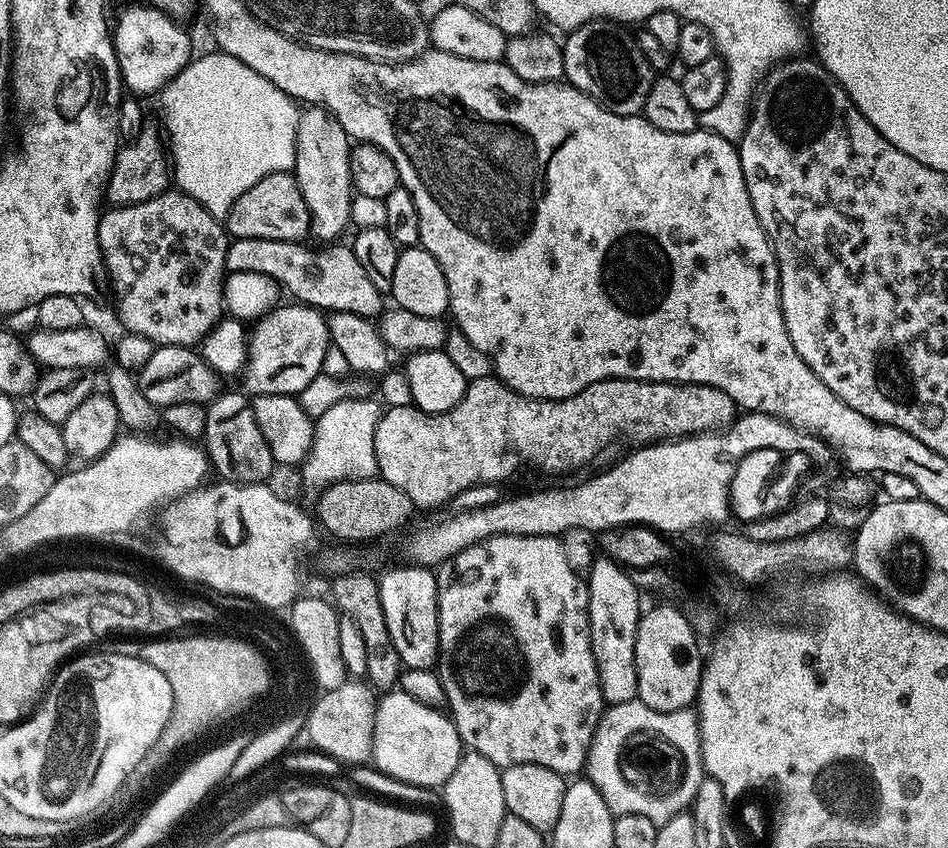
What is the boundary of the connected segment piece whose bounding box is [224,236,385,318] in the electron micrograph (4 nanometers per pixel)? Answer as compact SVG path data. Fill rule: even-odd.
M242 236L229 243L224 266L229 273L246 271L268 275L285 293L292 295L289 297L305 306L327 310L329 313L349 312L367 318L381 315L385 297L378 286L370 282L366 269L359 264L358 258L354 258L351 247L320 246L320 249L316 249L307 248L306 245L291 240Z

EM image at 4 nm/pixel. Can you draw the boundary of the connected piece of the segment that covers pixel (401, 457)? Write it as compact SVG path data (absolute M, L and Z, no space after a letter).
M495 375L480 376L467 385L465 396L453 409L446 410L444 413L428 413L412 404L389 407L381 415L374 430L374 454L377 455L377 473L379 479L390 482L390 486L398 486L406 498L410 498L417 509L436 508L439 504L446 505L452 502L458 494L467 488L478 484L499 485L500 480L507 476L512 476L523 464L529 464L532 468L537 468L540 472L572 472L575 468L584 468L595 456L603 454L607 448L612 448L615 444L634 444L630 446L643 446L657 442L675 442L688 436L698 436L701 434L716 434L721 430L727 429L729 425L737 419L738 405L727 396L722 390L714 386L705 384L673 384L671 382L657 382L654 380L599 380L590 386L586 386L578 394L574 394L565 400L535 400L533 396L524 396L521 392L515 392L508 387L503 380Z

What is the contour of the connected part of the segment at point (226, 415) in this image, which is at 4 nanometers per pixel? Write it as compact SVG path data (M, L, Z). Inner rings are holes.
M217 395L216 399L207 405L202 447L221 481L244 485L263 484L271 477L274 469L270 446L258 428L251 407L240 408L245 397L224 395Z

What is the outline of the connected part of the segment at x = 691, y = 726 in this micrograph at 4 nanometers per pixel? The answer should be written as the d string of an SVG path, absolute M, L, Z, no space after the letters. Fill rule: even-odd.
M639 698L630 702L613 704L601 715L596 732L592 736L592 744L588 748L586 778L602 794L602 802L611 810L613 817L622 814L642 814L650 818L657 826L665 824L670 818L681 815L691 805L698 786L705 778L704 760L700 757L700 726L695 711L659 712L650 710ZM653 732L666 738L678 750L684 759L684 776L671 792L663 796L642 794L642 790L634 790L620 776L620 747L634 734Z

